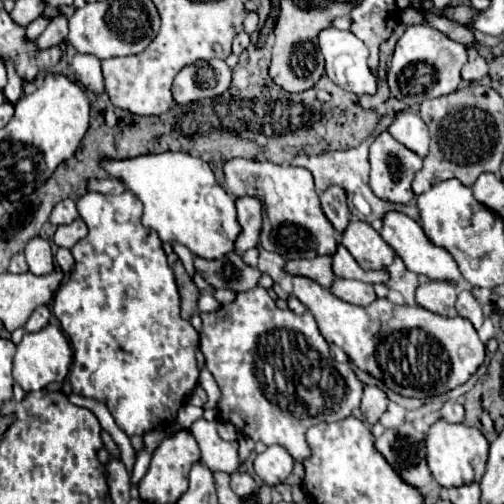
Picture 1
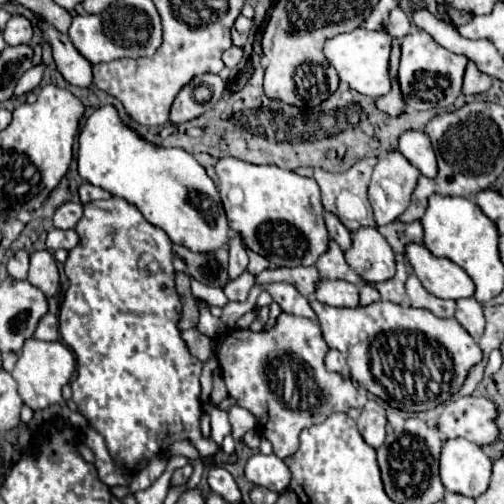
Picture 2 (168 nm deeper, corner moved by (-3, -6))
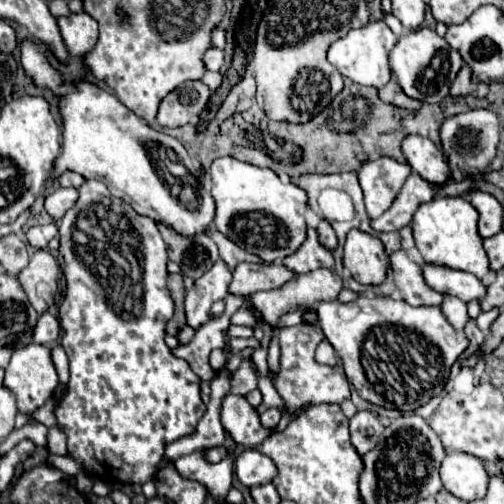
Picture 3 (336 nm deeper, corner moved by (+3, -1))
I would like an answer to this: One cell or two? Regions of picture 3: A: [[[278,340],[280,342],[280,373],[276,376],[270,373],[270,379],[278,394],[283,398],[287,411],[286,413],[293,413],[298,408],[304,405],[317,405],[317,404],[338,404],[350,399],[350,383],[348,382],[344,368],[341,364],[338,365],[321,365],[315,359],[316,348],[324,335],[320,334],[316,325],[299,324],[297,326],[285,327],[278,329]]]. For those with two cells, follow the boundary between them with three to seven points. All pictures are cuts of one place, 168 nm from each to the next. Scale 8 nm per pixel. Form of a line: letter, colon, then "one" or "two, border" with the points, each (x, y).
A: one

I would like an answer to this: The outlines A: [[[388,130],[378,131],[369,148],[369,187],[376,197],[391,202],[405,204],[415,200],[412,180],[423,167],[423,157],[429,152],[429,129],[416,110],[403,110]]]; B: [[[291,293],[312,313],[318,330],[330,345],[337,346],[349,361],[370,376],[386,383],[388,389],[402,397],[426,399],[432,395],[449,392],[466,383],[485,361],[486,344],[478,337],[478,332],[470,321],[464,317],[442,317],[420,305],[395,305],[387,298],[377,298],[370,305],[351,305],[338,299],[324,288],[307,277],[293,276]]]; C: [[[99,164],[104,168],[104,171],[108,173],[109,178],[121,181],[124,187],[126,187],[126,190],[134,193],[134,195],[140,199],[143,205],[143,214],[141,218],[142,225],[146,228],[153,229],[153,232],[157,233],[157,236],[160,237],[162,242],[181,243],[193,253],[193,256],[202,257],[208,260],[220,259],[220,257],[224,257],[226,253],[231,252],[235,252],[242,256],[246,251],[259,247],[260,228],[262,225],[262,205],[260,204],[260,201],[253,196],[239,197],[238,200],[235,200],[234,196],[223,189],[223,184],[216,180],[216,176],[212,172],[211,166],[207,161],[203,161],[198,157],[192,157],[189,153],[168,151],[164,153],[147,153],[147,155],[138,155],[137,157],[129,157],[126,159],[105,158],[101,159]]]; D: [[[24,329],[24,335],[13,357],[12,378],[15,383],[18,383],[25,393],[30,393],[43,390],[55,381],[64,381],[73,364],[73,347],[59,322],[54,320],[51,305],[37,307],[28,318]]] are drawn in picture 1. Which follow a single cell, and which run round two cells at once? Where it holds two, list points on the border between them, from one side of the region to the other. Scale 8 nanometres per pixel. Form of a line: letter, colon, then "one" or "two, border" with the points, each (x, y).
A: two, border (386, 130), (400, 143), (422, 158)
B: one
C: two, border (235, 200), (236, 220), (240, 230), (235, 238), (233, 251)
D: two, border (53, 320), (38, 330), (25, 332)

